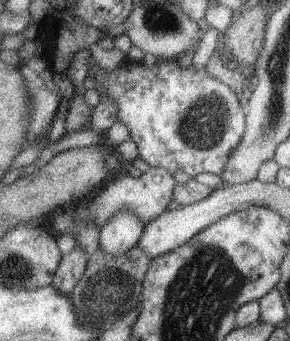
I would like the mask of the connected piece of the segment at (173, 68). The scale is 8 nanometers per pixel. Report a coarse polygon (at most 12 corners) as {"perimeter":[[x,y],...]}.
{"perimeter":[[125,60],[89,76],[140,157],[221,175],[236,92],[205,67]]}

